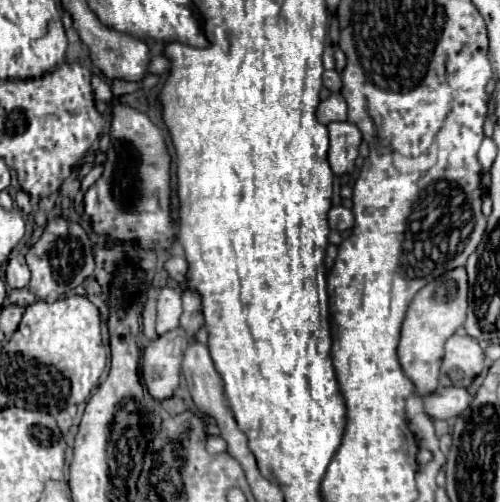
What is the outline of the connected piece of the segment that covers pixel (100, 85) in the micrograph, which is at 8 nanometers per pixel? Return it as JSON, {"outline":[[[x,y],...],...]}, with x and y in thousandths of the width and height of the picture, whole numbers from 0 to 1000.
{"outline":[[[184,153],[184,173],[188,173],[188,193],[196,201],[224,201],[224,181],[220,181],[220,165],[204,153]]]}

